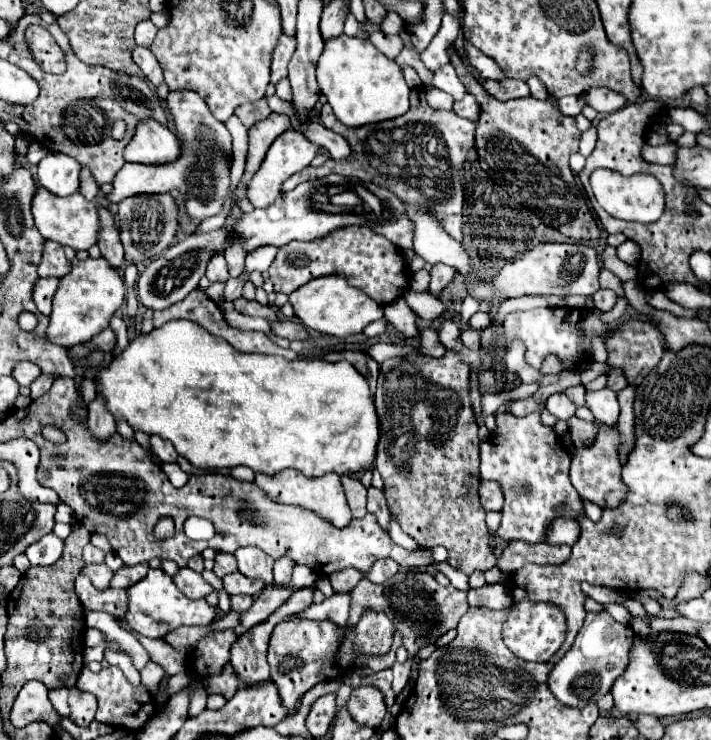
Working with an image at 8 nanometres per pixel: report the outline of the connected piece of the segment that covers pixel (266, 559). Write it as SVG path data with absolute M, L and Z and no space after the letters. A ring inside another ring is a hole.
M242 547L236 553L238 559L238 571L244 573L250 579L260 579L266 585L272 583L272 565L274 559L270 555L264 555L258 547Z

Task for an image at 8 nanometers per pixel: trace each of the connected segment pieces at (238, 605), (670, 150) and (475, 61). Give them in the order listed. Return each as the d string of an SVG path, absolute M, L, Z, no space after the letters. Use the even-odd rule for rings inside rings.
M230 595L230 607L236 613L246 611L252 603L254 603L254 597L252 595Z
M666 143L666 145L660 145L660 147L644 145L642 157L644 157L646 161L652 161L652 163L670 165L670 163L676 161L676 151L678 151L678 145L676 145L676 143Z
M464 41L464 47L466 47L466 55L468 55L468 61L472 63L472 67L476 67L478 75L482 79L504 79L504 71L500 71L500 67L496 67L496 63L492 63L492 59L488 59L488 55L482 55L482 51L478 51L476 47L472 47L470 43Z

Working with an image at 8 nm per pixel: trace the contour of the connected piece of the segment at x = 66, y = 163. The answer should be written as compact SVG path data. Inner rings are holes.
M48 153L38 163L38 183L54 195L66 197L78 191L80 163L64 153Z

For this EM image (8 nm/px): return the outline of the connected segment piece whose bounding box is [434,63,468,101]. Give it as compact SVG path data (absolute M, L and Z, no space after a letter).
M448 63L448 65L444 65L442 69L434 71L434 87L438 87L438 89L446 91L446 93L448 93L448 95L452 95L456 101L468 95L468 91L466 91L464 83L460 81L460 77L456 75L456 71L454 71L454 67L452 67L450 63Z

